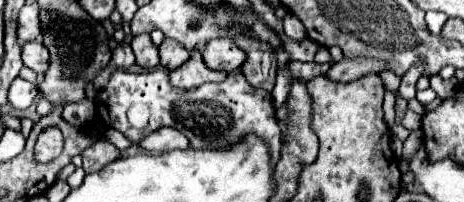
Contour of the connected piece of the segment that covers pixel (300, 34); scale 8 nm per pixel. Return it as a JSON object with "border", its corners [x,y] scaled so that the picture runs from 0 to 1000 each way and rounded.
{"border":[[[616,79],[616,89],[612,89],[612,168],[616,168],[625,198],[651,198],[651,188],[659,188],[655,129],[651,129],[647,99],[638,99],[634,79]]]}

